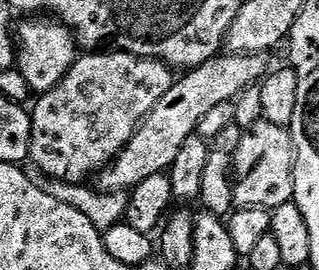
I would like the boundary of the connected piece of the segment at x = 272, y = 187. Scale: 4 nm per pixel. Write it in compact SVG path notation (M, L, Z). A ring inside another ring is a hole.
M261 120L244 132L241 147L233 154L233 192L235 205L241 209L261 207L276 209L294 198L293 171L295 152L291 134L282 125Z

